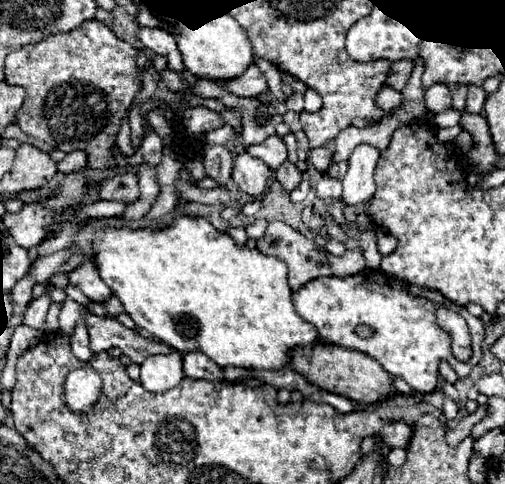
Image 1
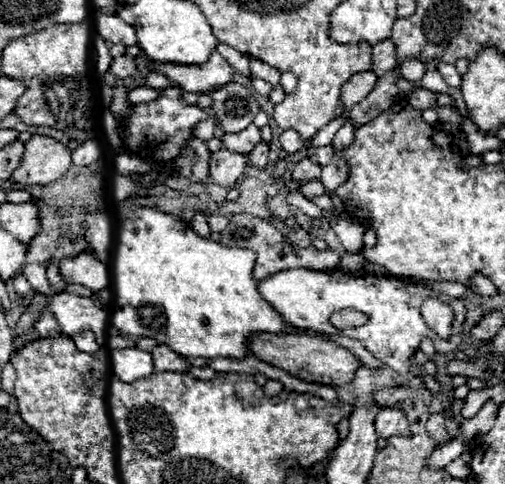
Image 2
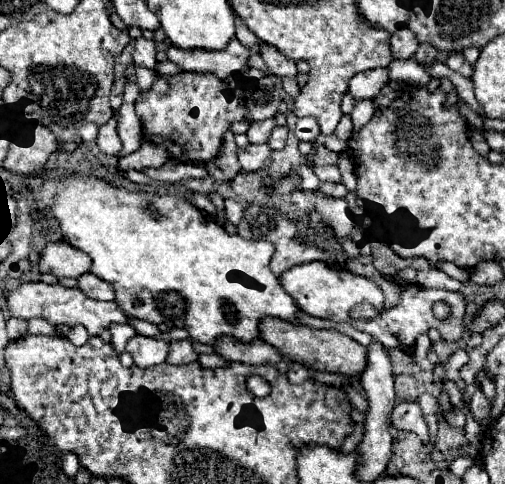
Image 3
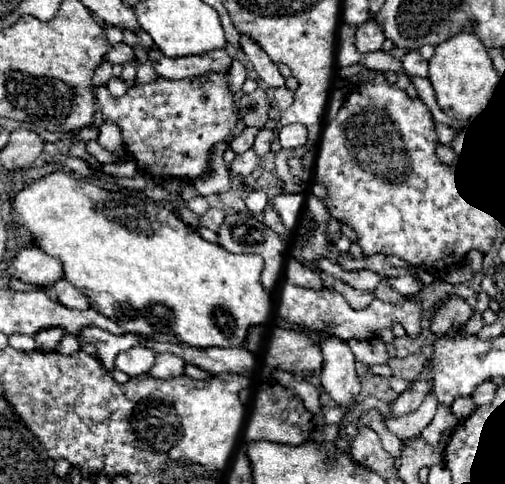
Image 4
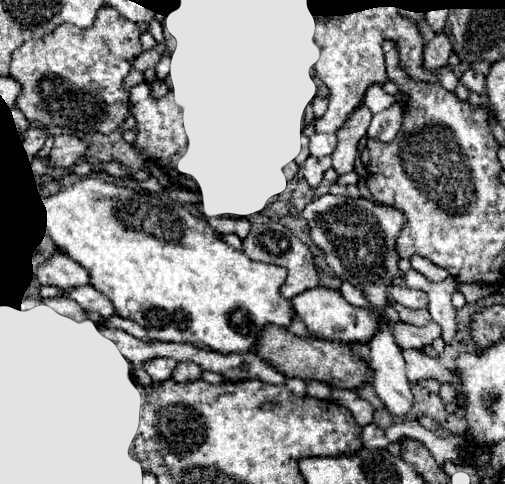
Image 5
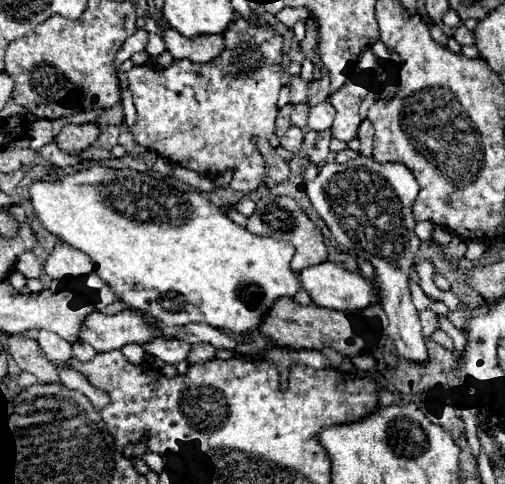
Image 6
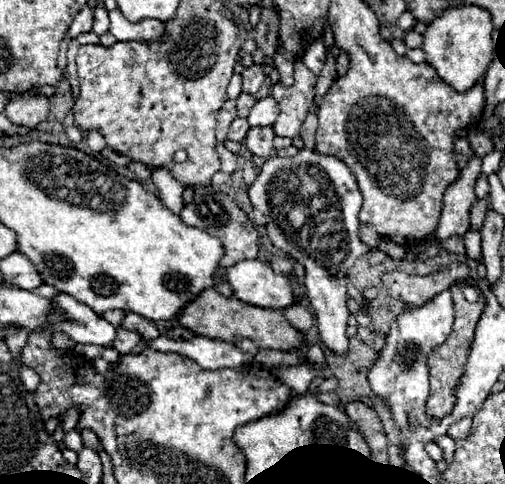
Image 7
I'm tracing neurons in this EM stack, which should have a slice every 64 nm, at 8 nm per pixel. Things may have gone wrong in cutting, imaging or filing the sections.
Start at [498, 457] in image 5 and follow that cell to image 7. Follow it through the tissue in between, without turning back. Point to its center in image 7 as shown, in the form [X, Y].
[459, 431]

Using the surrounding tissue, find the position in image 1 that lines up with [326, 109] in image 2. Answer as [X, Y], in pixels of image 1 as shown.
[348, 122]

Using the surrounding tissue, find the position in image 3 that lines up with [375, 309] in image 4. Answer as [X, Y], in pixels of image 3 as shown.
[408, 306]

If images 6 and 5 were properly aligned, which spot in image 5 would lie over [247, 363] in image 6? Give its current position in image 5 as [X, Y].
[224, 385]

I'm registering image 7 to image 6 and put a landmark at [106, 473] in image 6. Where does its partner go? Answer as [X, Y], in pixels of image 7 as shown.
[27, 452]

